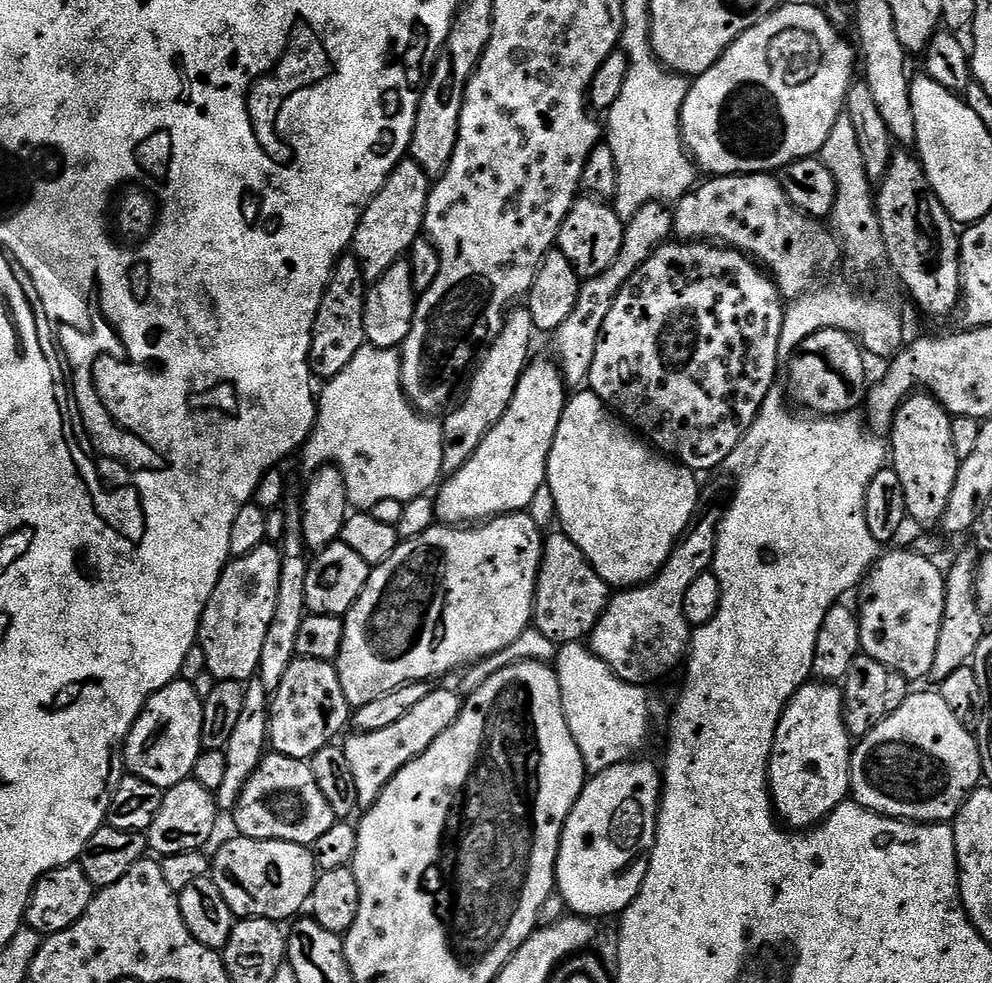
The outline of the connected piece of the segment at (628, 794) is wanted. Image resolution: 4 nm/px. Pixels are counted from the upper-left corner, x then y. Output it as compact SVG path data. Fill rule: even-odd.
M633 758L622 764L599 769L587 781L582 794L574 802L560 835L560 849L556 859L558 896L564 899L569 913L585 918L596 916L619 917L634 902L640 892L644 875L648 872L646 857L656 841L656 815L660 812L662 774L648 760Z

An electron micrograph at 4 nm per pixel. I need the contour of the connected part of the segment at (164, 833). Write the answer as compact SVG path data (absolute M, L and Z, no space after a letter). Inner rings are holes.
M191 778L178 782L178 786L165 791L162 806L158 814L154 814L154 822L146 833L149 849L153 853L156 851L155 855L160 858L183 852L199 852L216 832L216 816L218 809L213 792Z

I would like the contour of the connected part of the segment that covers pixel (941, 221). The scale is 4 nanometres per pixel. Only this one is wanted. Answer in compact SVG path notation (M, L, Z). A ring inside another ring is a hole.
M893 151L890 166L878 188L880 193L877 191L874 196L876 217L881 222L891 271L896 271L913 302L926 315L948 316L951 312L953 315L962 300L960 232L938 194L934 194L924 165L911 151Z

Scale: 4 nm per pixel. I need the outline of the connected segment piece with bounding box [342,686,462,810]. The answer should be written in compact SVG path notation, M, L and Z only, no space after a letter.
M436 686L433 687L430 694L426 694L426 698L422 698L422 702L418 702L418 706L414 706L414 710L409 710L403 718L398 718L398 722L385 726L383 730L353 731L352 737L346 742L343 741L342 747L346 754L346 763L349 764L351 773L354 774L354 786L358 789L358 802L361 809L367 810L374 803L378 794L382 794L382 790L390 782L390 778L394 778L394 774L398 774L398 770L402 770L402 766L414 762L414 758L418 758L426 750L430 750L434 738L438 738L438 734L445 732L458 718L461 703L462 696L459 691L451 692L448 688Z

